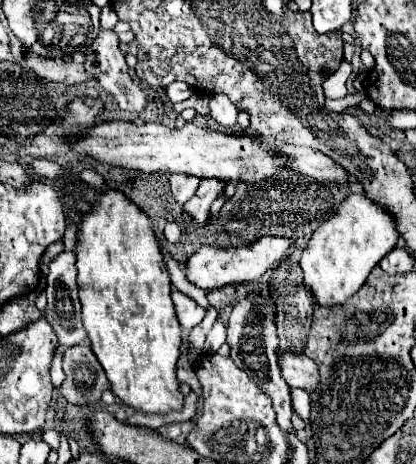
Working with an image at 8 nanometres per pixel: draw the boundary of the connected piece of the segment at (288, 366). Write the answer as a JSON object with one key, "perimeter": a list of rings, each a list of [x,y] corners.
{"perimeter":[[[285,351],[283,355],[277,353],[277,359],[279,359],[281,377],[289,387],[301,387],[305,391],[313,391],[313,387],[317,387],[319,371],[313,359],[293,351]]]}

